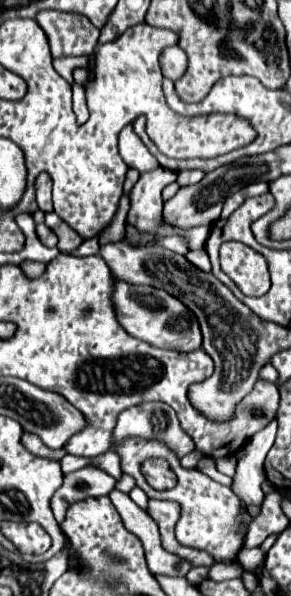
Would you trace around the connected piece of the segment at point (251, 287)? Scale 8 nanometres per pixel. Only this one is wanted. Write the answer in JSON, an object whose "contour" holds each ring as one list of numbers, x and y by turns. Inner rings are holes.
{"contour":[[223,242,220,247,221,270,233,278,233,282,246,296,260,297,271,286,269,264,243,242]]}

